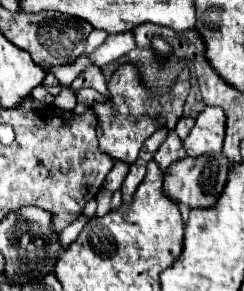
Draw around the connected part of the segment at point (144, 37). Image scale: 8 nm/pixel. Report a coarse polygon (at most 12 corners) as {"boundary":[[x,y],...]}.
{"boundary":[[141,24],[133,30],[137,48],[149,48],[155,34],[163,36],[163,28]]}

